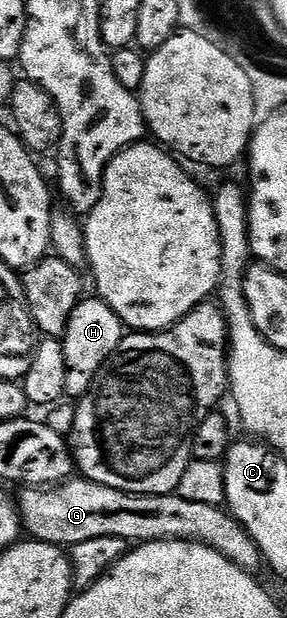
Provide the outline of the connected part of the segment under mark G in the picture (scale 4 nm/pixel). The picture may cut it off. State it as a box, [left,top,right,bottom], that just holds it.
[16,476,263,572]

